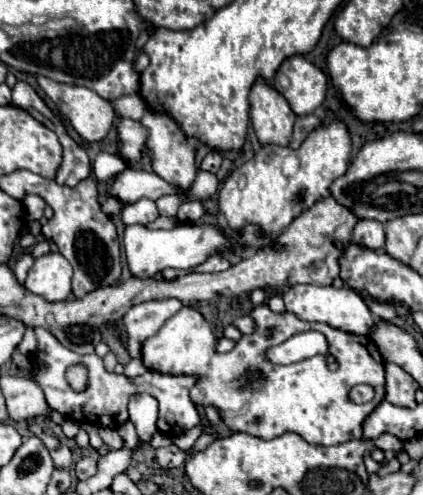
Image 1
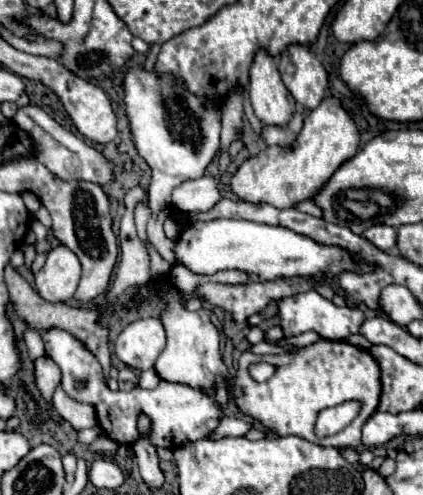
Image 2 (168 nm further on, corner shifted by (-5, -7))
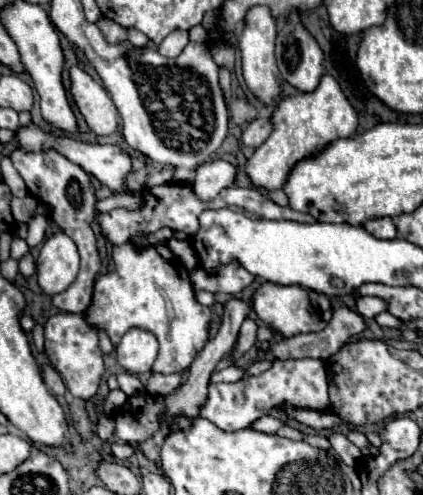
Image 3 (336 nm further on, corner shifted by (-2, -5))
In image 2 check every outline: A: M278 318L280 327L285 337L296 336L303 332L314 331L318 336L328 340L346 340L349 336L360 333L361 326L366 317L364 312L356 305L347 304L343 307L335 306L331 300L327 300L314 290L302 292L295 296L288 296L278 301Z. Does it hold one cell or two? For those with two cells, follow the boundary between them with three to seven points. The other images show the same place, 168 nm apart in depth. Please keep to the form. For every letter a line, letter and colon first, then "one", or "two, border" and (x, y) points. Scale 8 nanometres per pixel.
A: one

